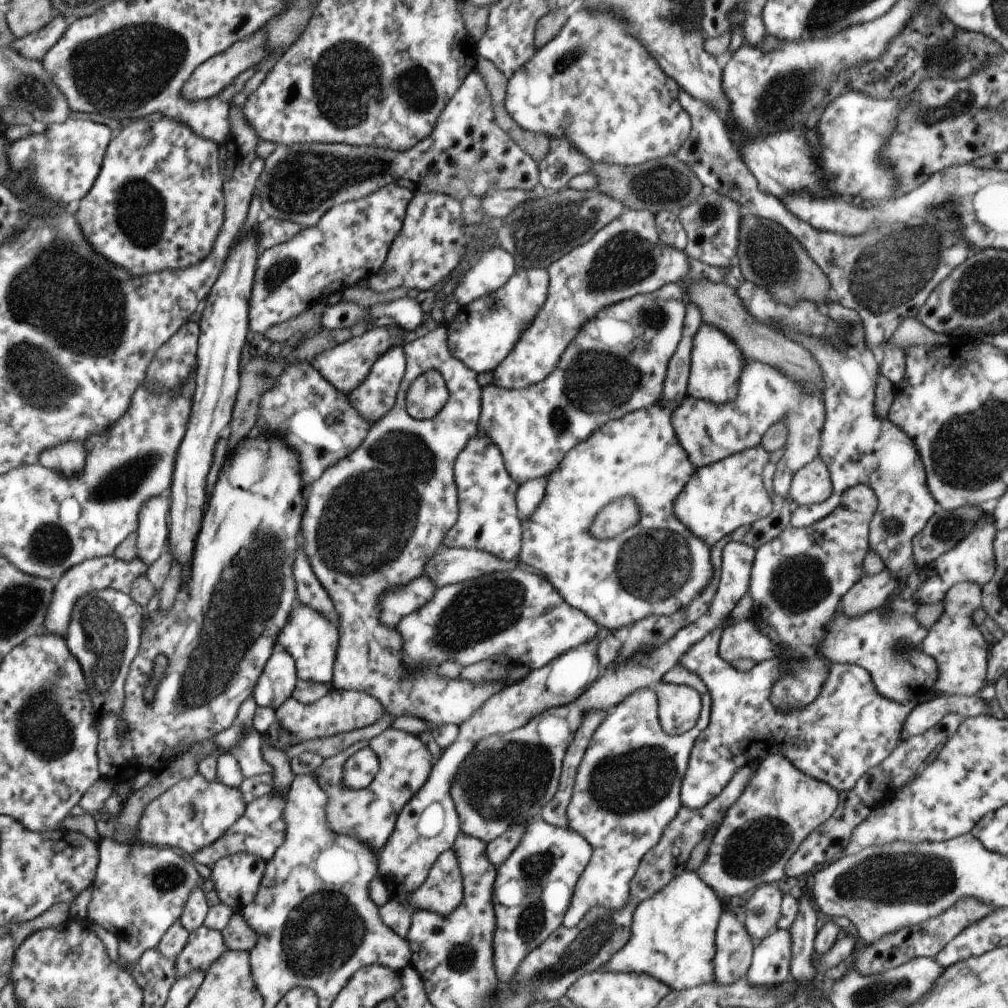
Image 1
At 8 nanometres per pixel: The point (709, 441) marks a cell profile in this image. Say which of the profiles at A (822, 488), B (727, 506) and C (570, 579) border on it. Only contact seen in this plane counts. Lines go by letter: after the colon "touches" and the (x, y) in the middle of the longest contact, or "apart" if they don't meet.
A: touches (794, 473)
B: touches (727, 455)
C: touches (677, 437)

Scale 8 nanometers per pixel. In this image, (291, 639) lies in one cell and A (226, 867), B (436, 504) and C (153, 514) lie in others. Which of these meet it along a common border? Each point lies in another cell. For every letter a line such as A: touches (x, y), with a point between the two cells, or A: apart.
A: apart
B: touches (334, 658)
C: apart

